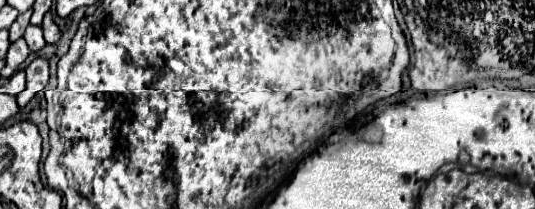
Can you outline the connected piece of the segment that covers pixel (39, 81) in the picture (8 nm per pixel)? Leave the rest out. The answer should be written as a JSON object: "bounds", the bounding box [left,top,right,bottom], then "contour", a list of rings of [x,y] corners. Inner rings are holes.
{"bounds":[17,58,49,108],"contour":[[[35,58],[29,66],[27,66],[27,88],[17,94],[17,102],[19,108],[23,108],[37,92],[41,92],[47,82],[49,82],[49,62],[45,58]]]}

